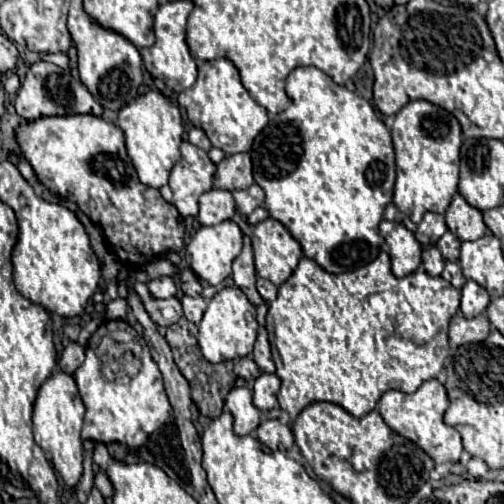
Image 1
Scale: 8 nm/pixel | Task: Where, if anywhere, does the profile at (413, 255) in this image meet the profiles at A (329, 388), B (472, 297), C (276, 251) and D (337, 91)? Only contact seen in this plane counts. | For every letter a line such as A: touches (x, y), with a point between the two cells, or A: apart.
A: touches (391, 268)
B: apart
C: apart
D: touches (379, 233)

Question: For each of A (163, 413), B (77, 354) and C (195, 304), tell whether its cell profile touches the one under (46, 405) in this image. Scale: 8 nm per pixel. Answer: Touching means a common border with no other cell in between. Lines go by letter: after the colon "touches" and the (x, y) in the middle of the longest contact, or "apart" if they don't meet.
A: touches (83, 405)
B: touches (64, 371)
C: apart

